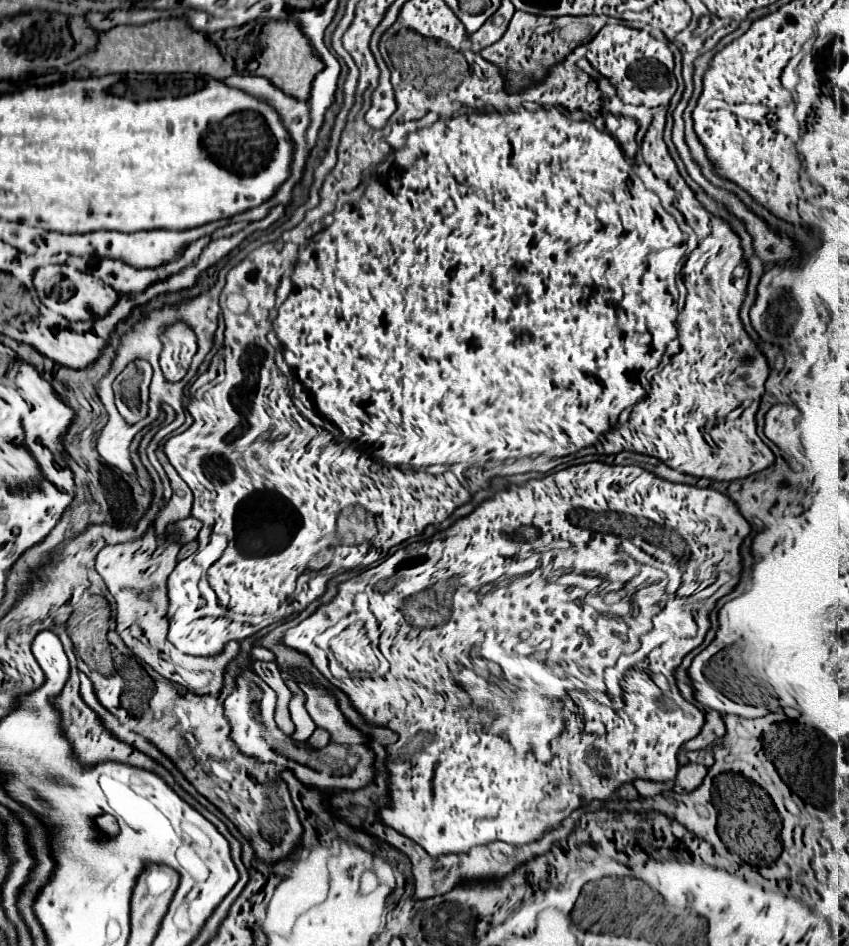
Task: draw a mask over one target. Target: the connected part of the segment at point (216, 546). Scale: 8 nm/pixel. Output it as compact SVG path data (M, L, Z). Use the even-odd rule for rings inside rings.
M212 533L210 540L209 544L195 555L195 562L201 566L204 573L209 569L210 563L221 558L227 547L227 537L223 534Z

